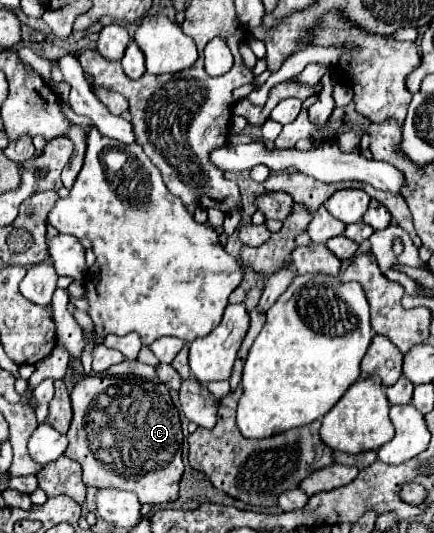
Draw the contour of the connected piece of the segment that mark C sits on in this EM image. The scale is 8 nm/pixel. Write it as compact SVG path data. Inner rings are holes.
M84 375L70 393L74 419L68 429L70 445L66 457L82 465L82 481L92 487L128 489L138 495L140 503L160 505L178 499L178 485L184 473L182 465L182 427L178 411L170 399L168 387L140 377Z

